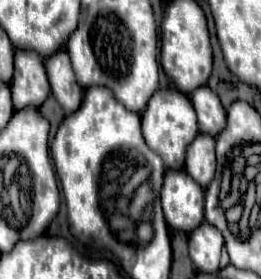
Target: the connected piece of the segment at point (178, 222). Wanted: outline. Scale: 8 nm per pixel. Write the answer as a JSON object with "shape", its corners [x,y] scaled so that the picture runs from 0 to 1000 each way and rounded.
{"shape":[[[640,613],[617,728],[632,792],[670,828],[732,835],[778,799],[785,685],[709,613]]]}

